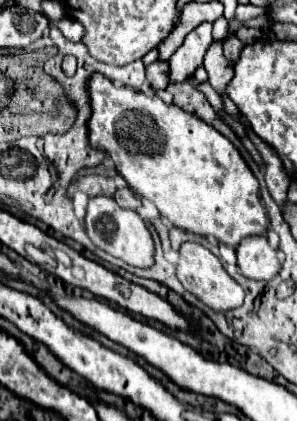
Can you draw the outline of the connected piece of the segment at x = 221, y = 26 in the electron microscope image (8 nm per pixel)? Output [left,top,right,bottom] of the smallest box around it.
[212,16,228,41]

